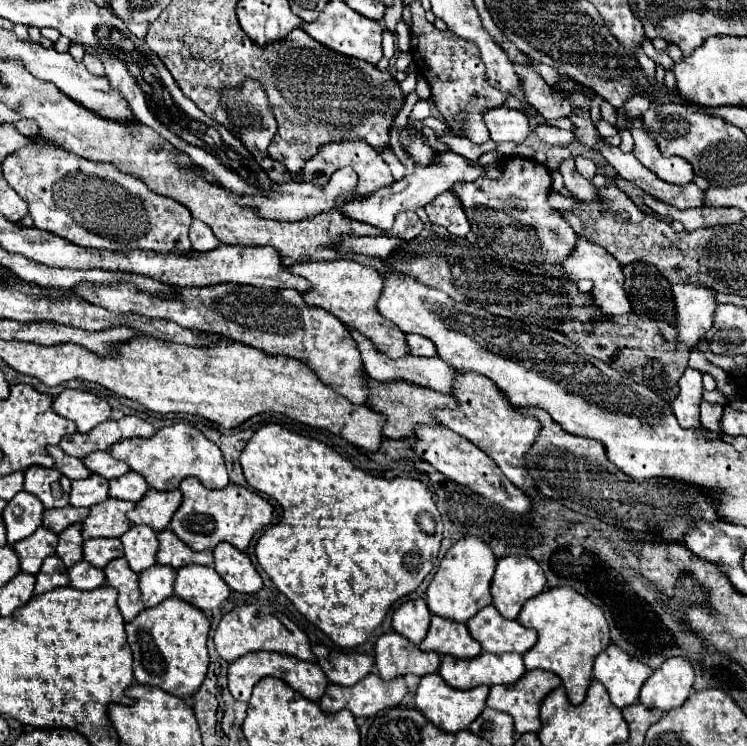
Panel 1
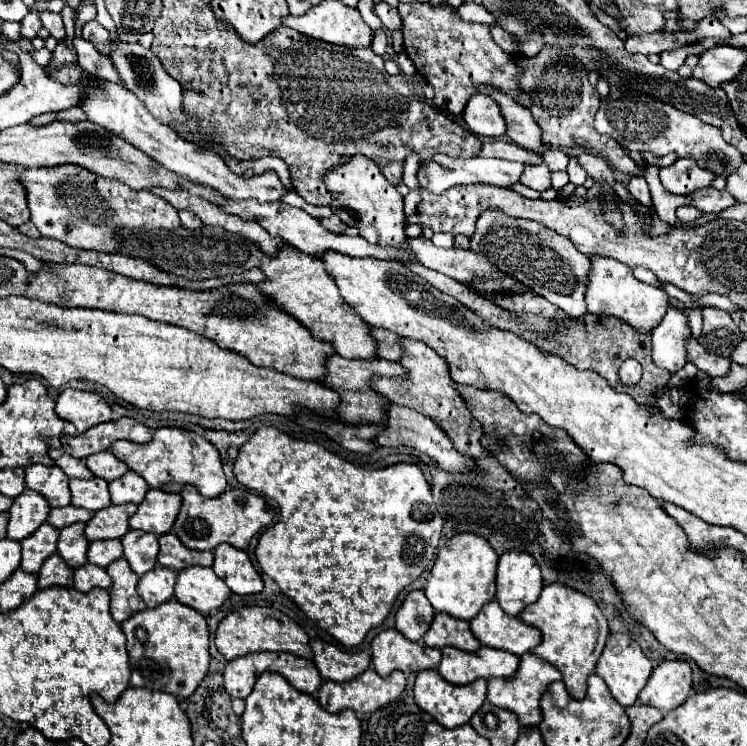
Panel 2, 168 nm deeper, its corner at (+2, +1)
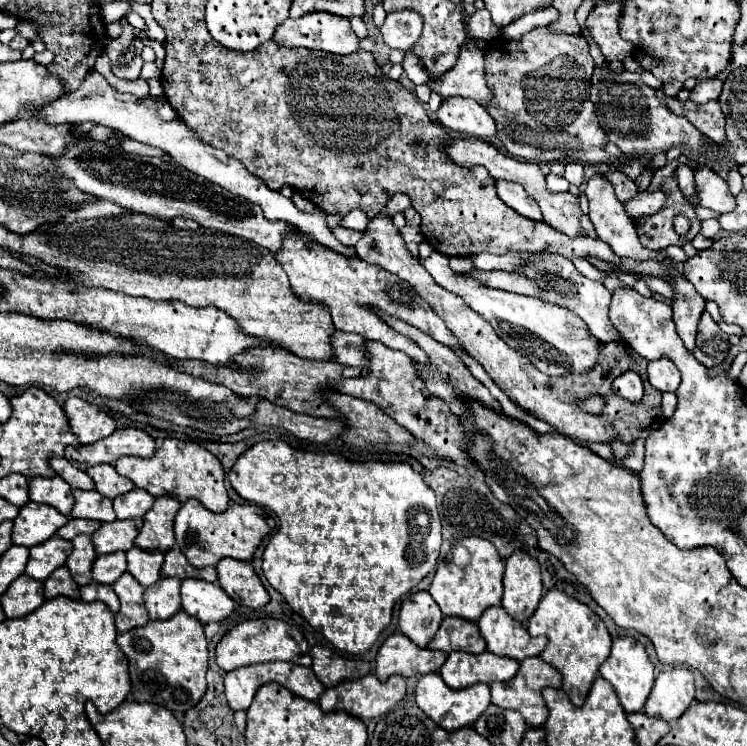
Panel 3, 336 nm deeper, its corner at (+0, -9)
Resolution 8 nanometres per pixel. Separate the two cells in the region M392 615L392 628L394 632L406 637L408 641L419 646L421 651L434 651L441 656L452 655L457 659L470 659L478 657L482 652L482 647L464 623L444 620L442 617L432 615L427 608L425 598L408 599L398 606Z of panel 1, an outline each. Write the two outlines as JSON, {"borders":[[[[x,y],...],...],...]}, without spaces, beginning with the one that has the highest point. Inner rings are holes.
{"borders":[[[[425,598],[408,599],[398,606],[392,615],[392,628],[394,632],[406,637],[408,641],[419,646],[426,638],[432,612],[427,608]]],[[[433,615],[426,638],[420,642],[421,651],[434,651],[441,656],[452,655],[457,659],[470,659],[478,657],[482,647],[464,623],[444,620]]]]}

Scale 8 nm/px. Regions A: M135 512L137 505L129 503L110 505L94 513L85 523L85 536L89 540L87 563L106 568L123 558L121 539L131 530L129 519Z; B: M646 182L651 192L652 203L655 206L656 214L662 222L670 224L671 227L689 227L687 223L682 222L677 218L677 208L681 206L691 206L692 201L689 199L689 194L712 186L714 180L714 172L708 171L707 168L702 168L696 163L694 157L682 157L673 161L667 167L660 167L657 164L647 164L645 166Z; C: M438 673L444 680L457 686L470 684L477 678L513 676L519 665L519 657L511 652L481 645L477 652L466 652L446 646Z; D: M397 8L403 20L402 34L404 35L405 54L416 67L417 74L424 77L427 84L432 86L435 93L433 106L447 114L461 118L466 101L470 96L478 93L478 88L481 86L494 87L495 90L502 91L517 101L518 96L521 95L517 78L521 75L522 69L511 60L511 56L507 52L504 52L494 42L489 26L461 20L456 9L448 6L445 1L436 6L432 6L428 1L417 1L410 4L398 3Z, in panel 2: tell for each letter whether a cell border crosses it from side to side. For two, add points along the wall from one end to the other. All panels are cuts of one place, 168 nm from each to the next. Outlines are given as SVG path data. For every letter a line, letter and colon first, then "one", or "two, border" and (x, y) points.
A: two, border (120, 539), (108, 538), (89, 542)
B: two, border (661, 167), (658, 177), (663, 188), (672, 194), (688, 195)
C: one
D: one

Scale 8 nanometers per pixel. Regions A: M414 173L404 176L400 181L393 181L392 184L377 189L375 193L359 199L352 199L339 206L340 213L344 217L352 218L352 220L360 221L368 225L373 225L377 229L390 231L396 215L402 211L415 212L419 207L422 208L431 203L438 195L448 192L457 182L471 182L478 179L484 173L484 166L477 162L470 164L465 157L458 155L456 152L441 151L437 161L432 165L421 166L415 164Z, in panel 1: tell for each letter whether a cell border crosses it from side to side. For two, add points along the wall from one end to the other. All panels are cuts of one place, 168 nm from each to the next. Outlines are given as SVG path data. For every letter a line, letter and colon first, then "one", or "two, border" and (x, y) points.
A: one

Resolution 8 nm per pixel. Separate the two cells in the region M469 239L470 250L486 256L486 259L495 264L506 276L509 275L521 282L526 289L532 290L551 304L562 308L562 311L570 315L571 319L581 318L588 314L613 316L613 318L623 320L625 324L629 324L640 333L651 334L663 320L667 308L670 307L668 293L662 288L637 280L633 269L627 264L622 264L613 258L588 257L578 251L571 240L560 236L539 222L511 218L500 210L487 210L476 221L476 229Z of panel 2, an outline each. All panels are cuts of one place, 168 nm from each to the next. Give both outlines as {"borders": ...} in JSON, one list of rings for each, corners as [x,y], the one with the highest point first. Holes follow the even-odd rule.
{"borders":[[[[487,210],[476,221],[469,249],[486,256],[501,272],[521,282],[526,289],[555,304],[571,319],[589,314],[585,302],[591,257],[578,251],[571,240],[539,222],[516,219],[500,210]]],[[[591,257],[590,276],[587,277],[585,302],[589,314],[596,316],[613,316],[623,320],[640,333],[651,334],[663,320],[670,307],[668,293],[662,288],[651,286],[637,280],[633,269],[613,258]]]]}

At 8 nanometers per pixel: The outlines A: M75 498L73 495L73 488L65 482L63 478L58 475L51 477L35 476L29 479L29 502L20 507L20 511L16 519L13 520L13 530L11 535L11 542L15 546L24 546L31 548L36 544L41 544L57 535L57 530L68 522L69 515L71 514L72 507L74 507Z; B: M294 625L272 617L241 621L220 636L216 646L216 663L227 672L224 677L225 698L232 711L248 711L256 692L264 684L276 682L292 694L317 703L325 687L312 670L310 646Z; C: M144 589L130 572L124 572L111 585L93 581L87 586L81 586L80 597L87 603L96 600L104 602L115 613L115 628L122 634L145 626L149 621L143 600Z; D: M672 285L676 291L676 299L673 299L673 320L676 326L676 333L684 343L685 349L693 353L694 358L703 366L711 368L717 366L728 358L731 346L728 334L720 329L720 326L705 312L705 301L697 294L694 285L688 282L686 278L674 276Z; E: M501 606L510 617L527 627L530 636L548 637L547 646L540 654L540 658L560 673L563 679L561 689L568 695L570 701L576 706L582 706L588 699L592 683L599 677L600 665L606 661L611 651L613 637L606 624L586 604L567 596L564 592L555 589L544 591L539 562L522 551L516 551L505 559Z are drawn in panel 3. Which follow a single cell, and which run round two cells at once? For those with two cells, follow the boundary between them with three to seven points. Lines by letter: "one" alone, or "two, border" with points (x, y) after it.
A: two, border (29, 501), (47, 503), (68, 516)
B: two, border (310, 667), (292, 661), (273, 660), (250, 663), (227, 672)
C: two, border (111, 584), (113, 592), (118, 599), (118, 607), (115, 612)
D: two, border (704, 310), (697, 321), (693, 353)
E: two, border (544, 591), (535, 610), (526, 621), (526, 625)

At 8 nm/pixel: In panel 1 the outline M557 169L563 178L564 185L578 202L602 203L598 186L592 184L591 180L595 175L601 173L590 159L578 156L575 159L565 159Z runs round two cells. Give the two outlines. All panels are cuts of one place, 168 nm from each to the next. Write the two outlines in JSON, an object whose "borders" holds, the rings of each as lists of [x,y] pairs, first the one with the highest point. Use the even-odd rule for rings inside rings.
{"borders":[[[[576,157],[575,166],[578,173],[580,173],[584,179],[588,179],[588,181],[591,181],[595,175],[601,173],[601,169],[586,157]]],[[[574,158],[565,159],[559,166],[557,170],[564,177],[563,184],[578,202],[588,204],[592,202],[602,203],[598,186],[593,185],[591,181],[584,179],[578,173]]]]}

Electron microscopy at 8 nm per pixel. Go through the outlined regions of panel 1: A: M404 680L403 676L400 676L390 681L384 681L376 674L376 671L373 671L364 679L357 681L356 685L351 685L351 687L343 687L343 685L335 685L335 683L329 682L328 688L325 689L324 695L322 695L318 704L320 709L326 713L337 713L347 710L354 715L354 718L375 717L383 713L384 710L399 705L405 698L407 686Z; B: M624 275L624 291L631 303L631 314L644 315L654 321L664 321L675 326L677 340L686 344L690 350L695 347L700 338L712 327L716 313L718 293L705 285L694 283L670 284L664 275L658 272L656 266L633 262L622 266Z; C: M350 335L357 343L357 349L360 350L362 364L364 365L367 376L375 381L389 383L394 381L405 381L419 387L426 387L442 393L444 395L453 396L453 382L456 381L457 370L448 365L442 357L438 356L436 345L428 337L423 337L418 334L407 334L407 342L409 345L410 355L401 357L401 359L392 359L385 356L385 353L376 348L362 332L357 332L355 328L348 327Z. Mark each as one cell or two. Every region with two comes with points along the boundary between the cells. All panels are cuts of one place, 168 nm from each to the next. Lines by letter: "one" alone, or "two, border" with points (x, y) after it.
A: one
B: two, border (671, 284), (670, 290), (675, 307), (675, 325)
C: two, border (410, 354), (426, 357), (436, 354)

